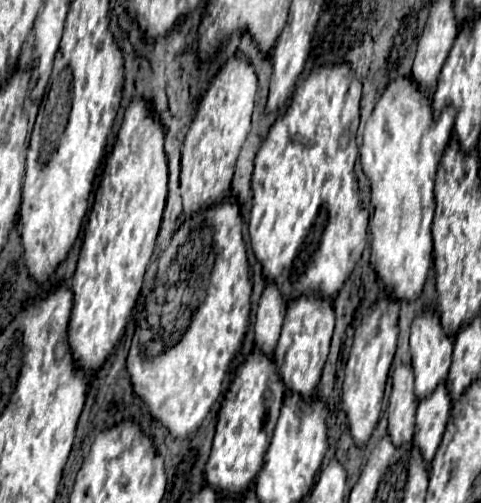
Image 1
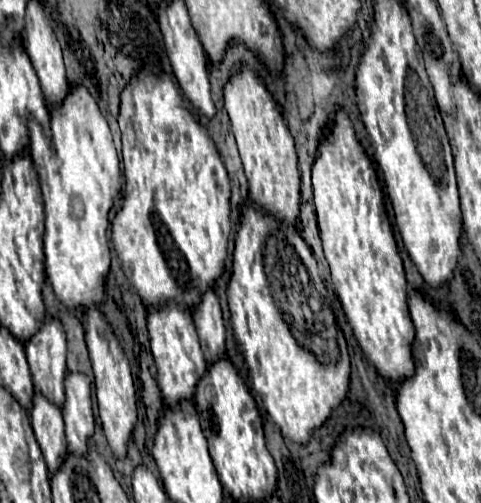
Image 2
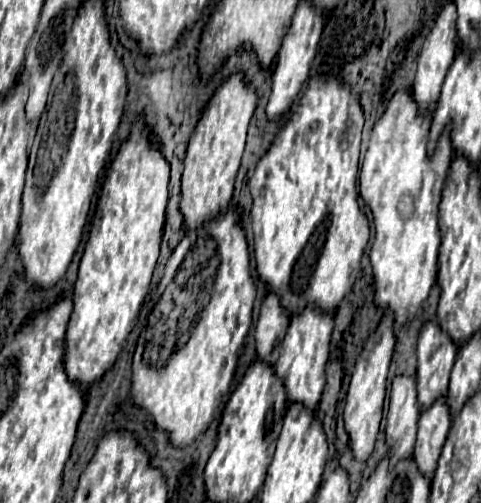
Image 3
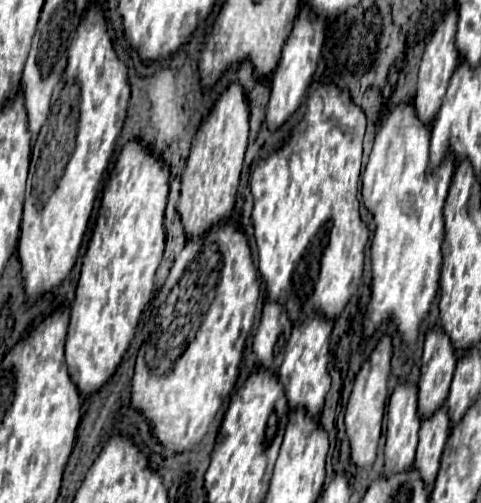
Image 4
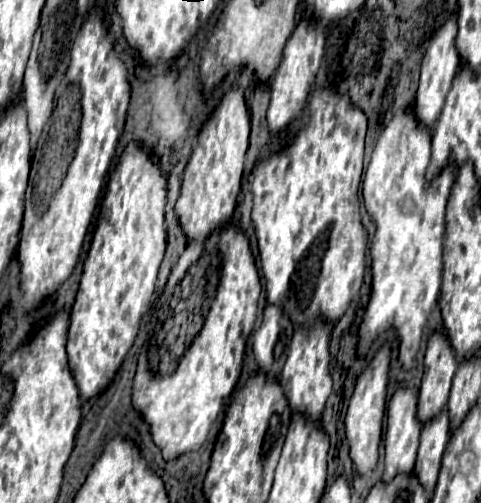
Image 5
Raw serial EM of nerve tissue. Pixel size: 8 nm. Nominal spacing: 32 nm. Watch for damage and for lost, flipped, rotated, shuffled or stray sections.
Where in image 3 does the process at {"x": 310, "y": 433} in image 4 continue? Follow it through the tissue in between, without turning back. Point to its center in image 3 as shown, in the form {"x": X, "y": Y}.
{"x": 295, "y": 474}

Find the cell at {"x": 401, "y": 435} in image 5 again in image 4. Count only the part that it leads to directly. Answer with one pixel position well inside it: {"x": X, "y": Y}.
{"x": 403, "y": 421}

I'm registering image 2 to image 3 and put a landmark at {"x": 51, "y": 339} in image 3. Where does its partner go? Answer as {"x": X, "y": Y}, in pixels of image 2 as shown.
{"x": 429, "y": 339}

